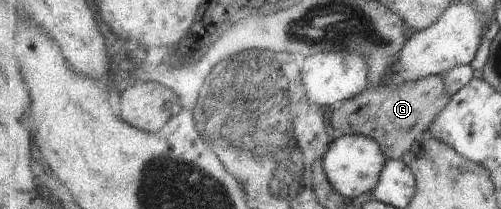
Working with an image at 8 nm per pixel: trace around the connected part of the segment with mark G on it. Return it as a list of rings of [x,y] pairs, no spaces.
[[[429,75],[401,86],[371,86],[363,94],[357,94],[355,98],[334,107],[331,123],[333,128],[343,130],[345,135],[361,134],[377,140],[388,160],[398,160],[428,130],[429,124],[451,102],[451,97],[445,90],[443,75]]]

